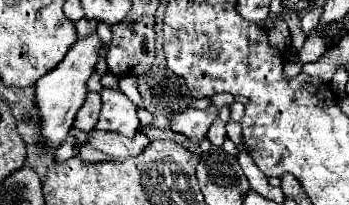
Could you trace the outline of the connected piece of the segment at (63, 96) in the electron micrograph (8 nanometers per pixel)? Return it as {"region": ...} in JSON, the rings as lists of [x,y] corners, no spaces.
{"region":[[[97,34],[77,40],[71,46],[71,50],[65,54],[65,58],[57,64],[57,68],[53,68],[51,72],[47,72],[35,82],[35,106],[39,110],[39,132],[41,132],[39,150],[41,152],[57,150],[65,142],[73,126],[73,118],[87,96],[85,82],[95,70],[95,62],[99,60],[99,50],[101,50],[101,40]]]}

